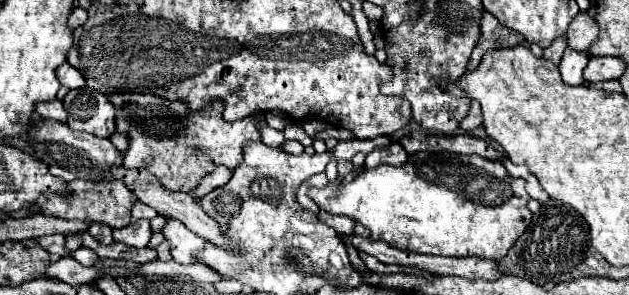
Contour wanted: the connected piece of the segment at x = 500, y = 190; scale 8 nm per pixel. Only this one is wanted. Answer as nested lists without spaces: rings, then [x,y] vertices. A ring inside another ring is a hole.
[[[415,153],[409,155],[407,165],[379,165],[367,169],[351,183],[327,183],[327,187],[309,187],[309,197],[325,211],[333,215],[353,217],[357,223],[371,231],[371,239],[385,241],[391,247],[423,253],[423,255],[445,255],[445,257],[483,257],[499,261],[515,245],[517,237],[529,227],[533,213],[527,209],[529,195],[525,181],[511,177],[499,161],[489,161],[479,155],[457,155],[457,153]]]

